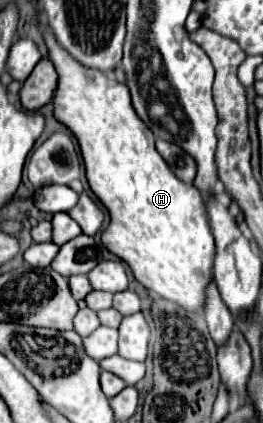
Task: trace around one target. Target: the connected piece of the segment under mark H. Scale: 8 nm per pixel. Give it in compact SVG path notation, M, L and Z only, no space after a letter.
M48 27L44 31L44 41L48 45L48 57L52 59L58 71L54 115L78 137L90 189L110 211L110 225L102 233L104 247L110 253L118 255L122 261L126 261L132 267L134 277L146 289L180 305L186 313L204 311L206 289L212 281L216 245L206 219L206 205L202 193L192 183L178 181L166 161L156 153L154 135L136 115L126 85L118 83L116 79L108 79L106 73L82 67L56 43Z

